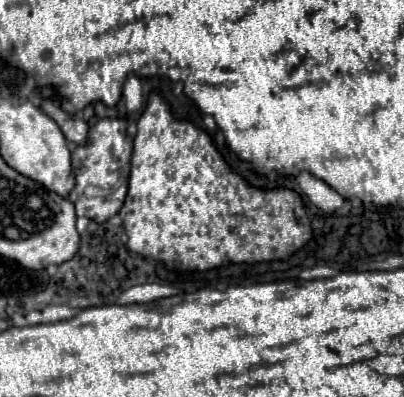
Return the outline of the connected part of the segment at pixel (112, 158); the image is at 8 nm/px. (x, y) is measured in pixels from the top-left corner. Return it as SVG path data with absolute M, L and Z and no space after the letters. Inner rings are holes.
M92 117L88 121L88 141L84 145L76 145L72 149L72 171L74 171L74 187L68 199L76 205L78 215L86 215L98 223L108 221L116 215L124 203L128 191L128 175L130 175L130 157L132 157L132 141L126 133L128 119L100 119ZM84 189L96 189L96 195L88 197Z

